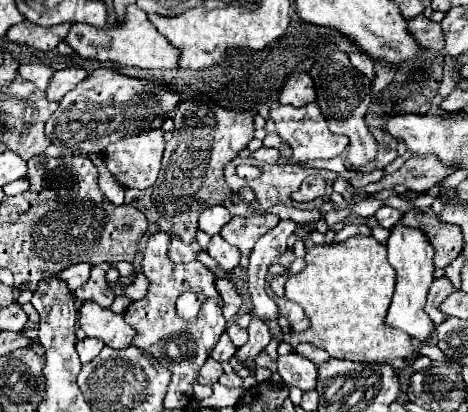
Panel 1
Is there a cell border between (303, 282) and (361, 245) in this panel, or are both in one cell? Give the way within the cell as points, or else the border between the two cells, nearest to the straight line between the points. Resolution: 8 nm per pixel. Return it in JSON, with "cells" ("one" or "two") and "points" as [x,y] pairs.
{"cells":"one","points":[[325,277]]}

